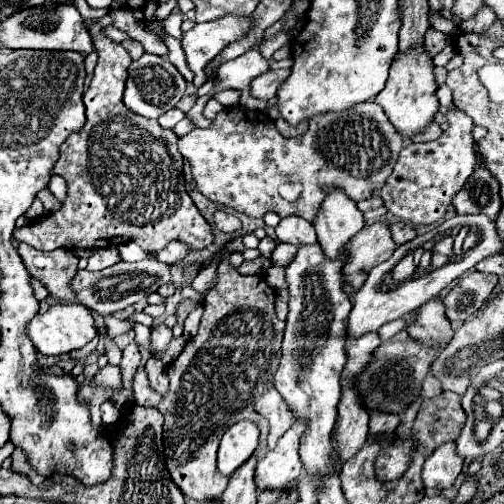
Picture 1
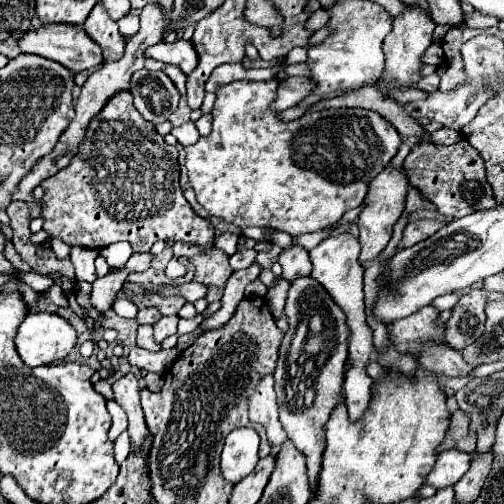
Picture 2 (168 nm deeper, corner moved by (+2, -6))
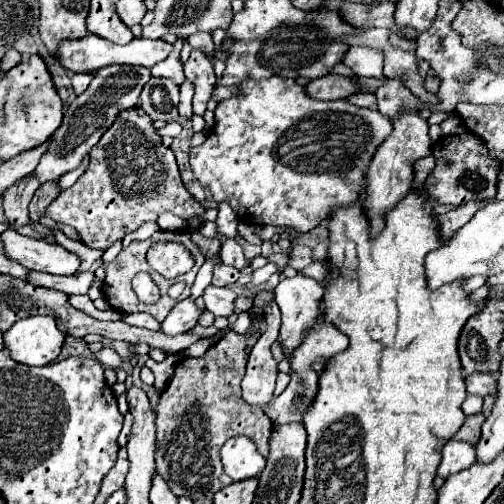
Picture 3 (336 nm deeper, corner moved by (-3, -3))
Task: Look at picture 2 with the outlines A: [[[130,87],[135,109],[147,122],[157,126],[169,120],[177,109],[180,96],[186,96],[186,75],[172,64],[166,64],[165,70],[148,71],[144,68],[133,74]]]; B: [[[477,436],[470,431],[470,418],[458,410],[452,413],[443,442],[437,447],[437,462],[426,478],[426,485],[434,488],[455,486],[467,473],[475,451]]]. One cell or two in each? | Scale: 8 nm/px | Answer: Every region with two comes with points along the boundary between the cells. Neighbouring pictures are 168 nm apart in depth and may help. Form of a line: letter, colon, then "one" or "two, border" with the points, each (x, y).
A: two, border (164, 70), (163, 72), (180, 95)
B: two, border (438, 453), (449, 448), (459, 448), (471, 454)

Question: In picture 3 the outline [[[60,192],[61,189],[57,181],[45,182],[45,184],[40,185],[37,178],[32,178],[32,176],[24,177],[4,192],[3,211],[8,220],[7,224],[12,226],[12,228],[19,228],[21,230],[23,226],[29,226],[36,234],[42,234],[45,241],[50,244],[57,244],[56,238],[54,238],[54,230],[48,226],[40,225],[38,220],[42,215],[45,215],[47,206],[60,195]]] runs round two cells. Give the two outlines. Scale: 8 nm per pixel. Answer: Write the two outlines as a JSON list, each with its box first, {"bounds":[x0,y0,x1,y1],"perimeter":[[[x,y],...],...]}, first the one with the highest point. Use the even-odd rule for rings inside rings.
[{"bounds":[3,176,57,244],"perimeter":[[[27,176],[8,188],[3,195],[4,215],[8,220],[7,224],[12,228],[22,230],[23,226],[29,226],[36,234],[42,234],[45,241],[57,244],[52,228],[33,223],[33,220],[29,219],[29,204],[38,187],[40,187],[40,182],[37,178]]]},{"bounds":[29,181,61,223],"perimeter":[[[57,181],[45,182],[34,192],[34,197],[29,204],[29,219],[33,223],[38,223],[42,215],[45,215],[45,210],[51,202],[60,195],[61,189]]]}]

